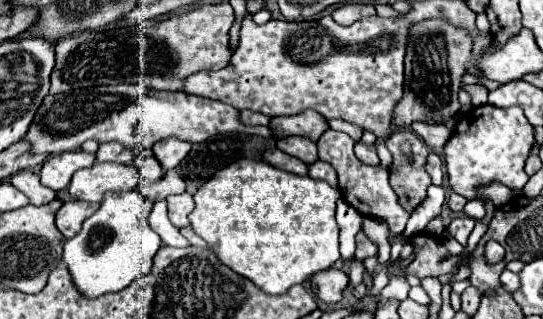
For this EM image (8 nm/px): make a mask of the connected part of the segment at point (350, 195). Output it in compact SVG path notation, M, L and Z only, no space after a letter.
M326 130L322 134L322 138L318 140L318 154L324 162L330 162L336 168L338 186L340 186L342 198L348 204L352 204L364 216L384 220L390 226L390 238L404 232L410 214L404 212L404 208L400 208L398 196L392 192L392 186L388 184L388 168L362 164L354 154L354 140L348 134L336 132L336 130Z

